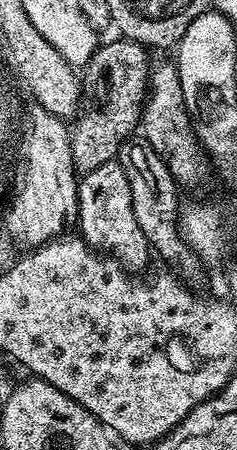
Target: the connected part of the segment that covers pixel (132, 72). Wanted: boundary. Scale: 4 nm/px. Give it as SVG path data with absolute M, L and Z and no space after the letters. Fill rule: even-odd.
M126 38L115 40L105 46L100 45L83 70L83 84L90 95L84 95L81 101L81 109L71 134L75 171L81 176L99 166L112 163L142 121L151 61L142 45ZM91 93L97 99L91 98Z

